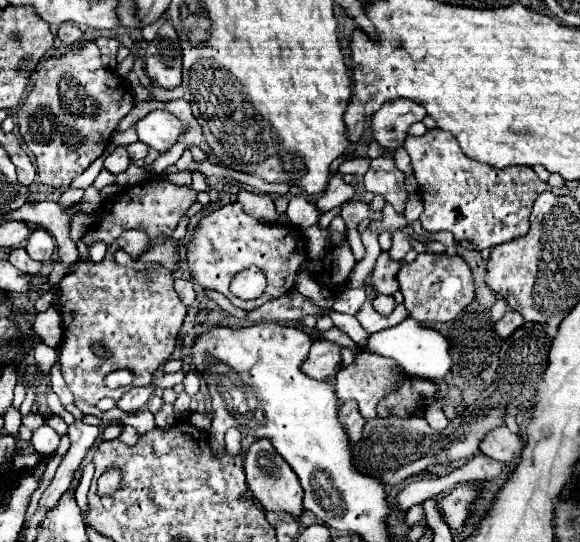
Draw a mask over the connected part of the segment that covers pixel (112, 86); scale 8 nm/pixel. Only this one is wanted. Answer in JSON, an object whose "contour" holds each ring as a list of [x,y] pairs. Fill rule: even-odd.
{"contour":[[[94,42],[78,54],[46,58],[36,70],[32,90],[16,108],[20,134],[36,158],[38,180],[52,188],[68,188],[110,144],[120,120],[134,106],[134,90],[126,78],[102,66]]]}

